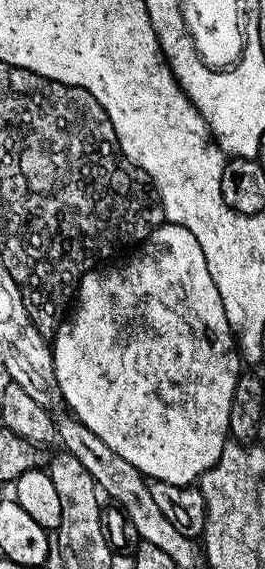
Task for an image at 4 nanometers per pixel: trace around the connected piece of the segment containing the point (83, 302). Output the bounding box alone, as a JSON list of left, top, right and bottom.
[51,223,241,485]

